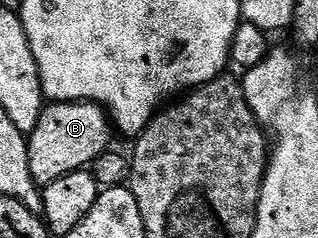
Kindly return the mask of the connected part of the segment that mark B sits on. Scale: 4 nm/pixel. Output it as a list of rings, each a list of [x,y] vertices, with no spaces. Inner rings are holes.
[[[58,101],[45,104],[34,131],[27,134],[30,171],[43,187],[79,169],[88,169],[98,155],[109,152],[108,136],[114,133],[104,106],[94,101]]]

